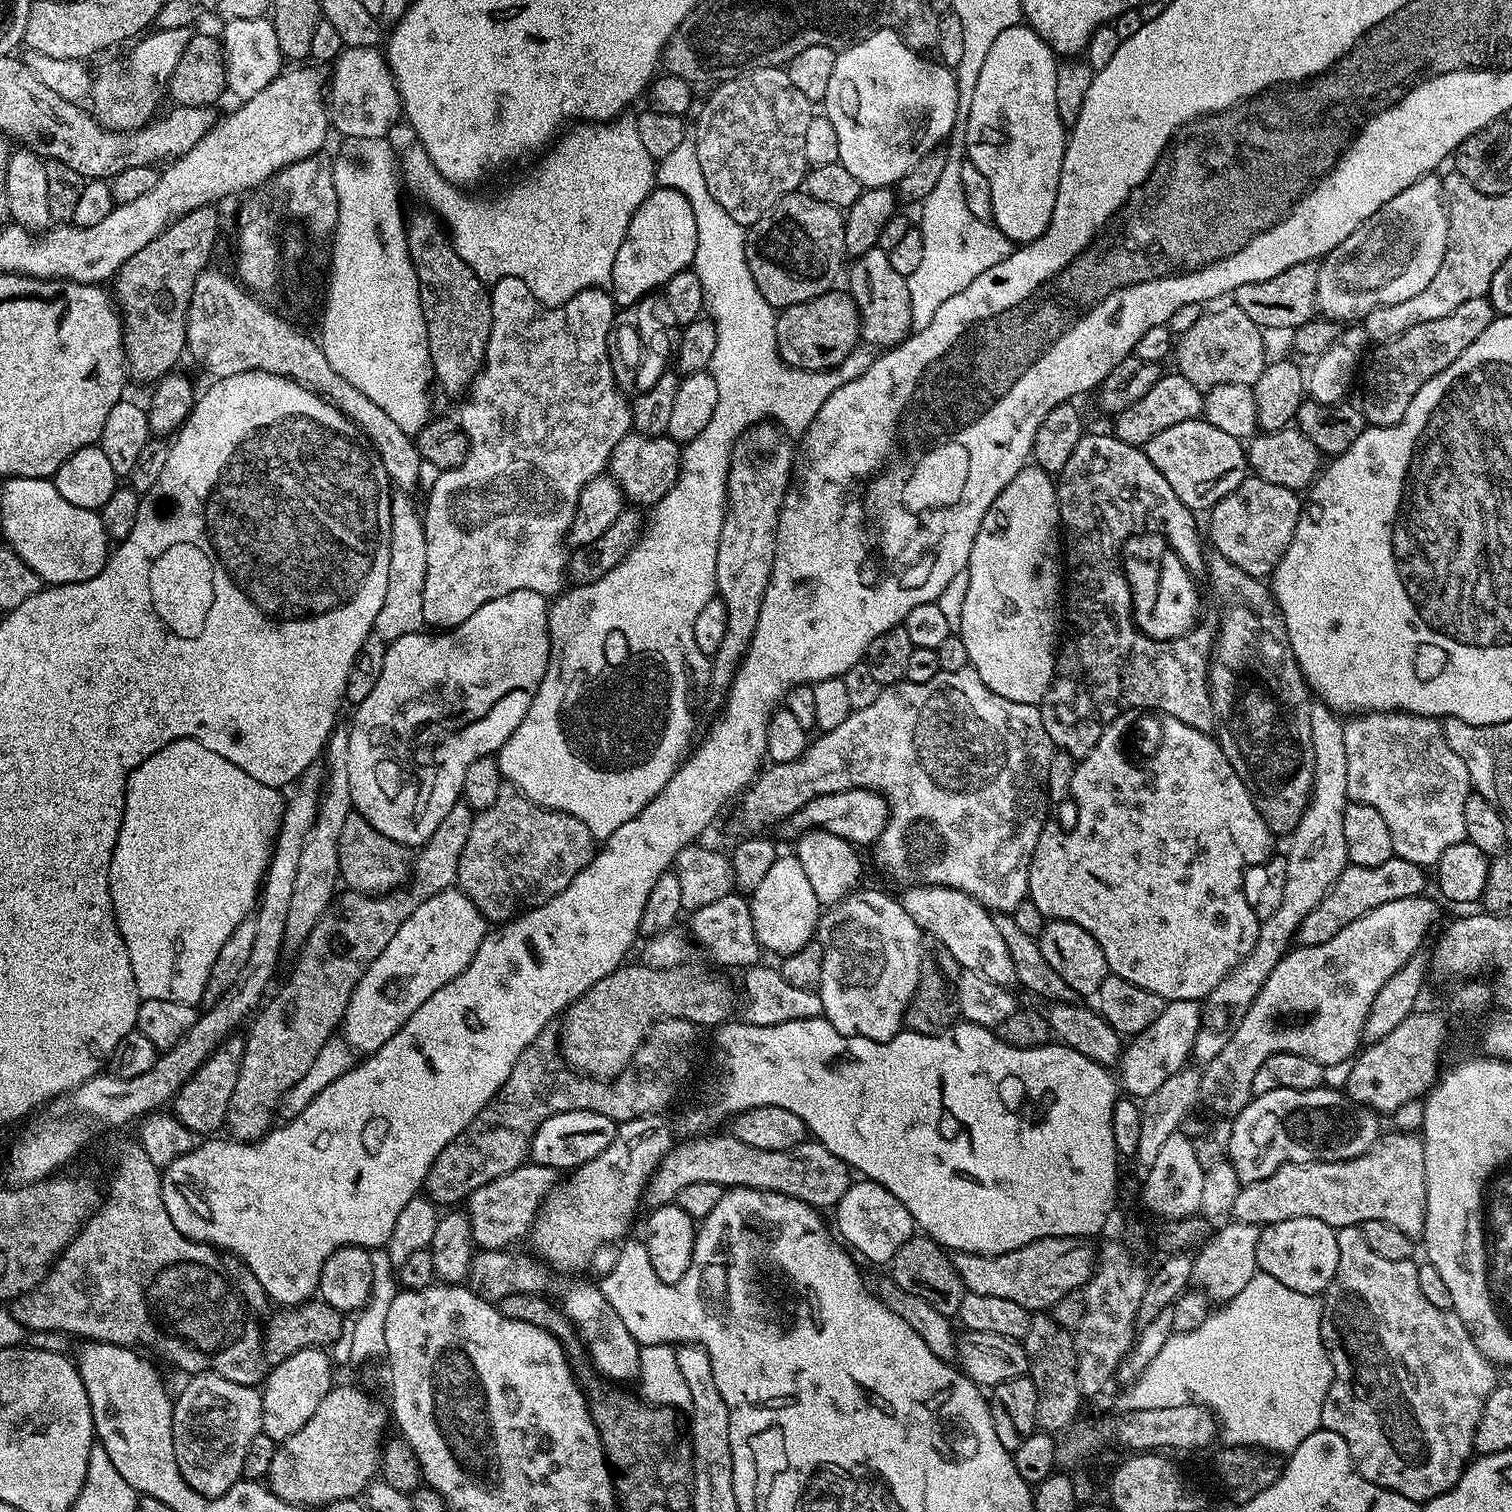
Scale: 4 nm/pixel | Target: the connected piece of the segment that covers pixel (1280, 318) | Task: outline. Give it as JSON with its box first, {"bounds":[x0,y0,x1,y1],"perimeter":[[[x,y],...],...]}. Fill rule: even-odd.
{"bounds":[1234,260,1319,330],"perimeter":[[[1315,260],[1298,262],[1298,266],[1290,266],[1282,270],[1282,274],[1274,274],[1274,278],[1266,278],[1262,282],[1246,282],[1246,286],[1238,286],[1234,293],[1234,302],[1262,330],[1268,328],[1288,328],[1295,330],[1307,320],[1317,315],[1316,291],[1318,290],[1319,263]]]}

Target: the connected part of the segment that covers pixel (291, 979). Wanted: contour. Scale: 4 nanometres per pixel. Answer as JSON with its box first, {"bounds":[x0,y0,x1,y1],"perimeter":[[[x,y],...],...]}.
{"bounds":[226,802,474,1142],"perimeter":[[[463,802],[455,804],[442,818],[438,830],[430,834],[430,838],[415,853],[414,871],[410,877],[410,883],[403,890],[397,890],[387,894],[369,894],[367,892],[353,892],[344,890],[333,899],[328,909],[318,918],[318,926],[310,932],[310,938],[306,940],[303,948],[295,957],[296,965],[288,976],[288,981],[275,989],[276,997],[269,999],[255,1013],[251,1021],[252,1029],[246,1032],[244,1041],[244,1053],[240,1059],[240,1073],[238,1074],[238,1086],[234,1086],[234,1098],[230,1098],[226,1128],[235,1139],[251,1142],[260,1139],[265,1132],[273,1127],[274,1117],[277,1115],[280,1099],[282,1099],[298,1082],[302,1082],[306,1070],[314,1066],[314,1058],[318,1058],[318,1050],[326,1046],[326,1042],[333,1039],[332,1032],[341,1027],[348,999],[354,994],[362,974],[366,974],[368,967],[386,950],[390,938],[398,934],[398,926],[414,914],[418,905],[439,892],[445,892],[456,884],[458,874],[458,858],[462,858],[462,849],[466,847],[466,838],[470,838],[470,830],[474,813],[469,804]]]}

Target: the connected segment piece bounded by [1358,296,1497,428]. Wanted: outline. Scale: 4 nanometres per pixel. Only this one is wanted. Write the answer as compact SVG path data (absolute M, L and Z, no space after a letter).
M1487 296L1470 298L1470 302L1462 302L1462 306L1446 314L1446 318L1434 318L1434 322L1410 326L1410 330L1406 330L1401 336L1395 336L1393 340L1383 341L1379 346L1373 347L1376 349L1371 349L1358 384L1358 407L1364 413L1365 421L1374 428L1390 428L1399 424L1414 394L1418 394L1418 390L1422 390L1422 386L1426 386L1430 378L1442 374L1442 370L1446 370L1450 362L1462 358L1462 350L1466 350L1466 346L1470 346L1474 338L1482 338L1482 330L1493 327L1496 319L1496 311Z

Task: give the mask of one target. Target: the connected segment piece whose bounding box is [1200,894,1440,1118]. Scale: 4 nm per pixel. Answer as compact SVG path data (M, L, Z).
M1428 894L1398 898L1398 902L1386 902L1386 906L1378 906L1362 914L1362 918L1338 930L1330 942L1322 942L1318 946L1296 946L1285 952L1278 966L1270 970L1270 978L1266 978L1262 990L1258 990L1258 998L1254 998L1232 1031L1230 1042L1226 1042L1226 1046L1218 1050L1214 1059L1203 1065L1200 1096L1205 1106L1227 1118L1238 1115L1248 1104L1258 1066L1262 1066L1262 1062L1274 1054L1302 1054L1325 1066L1340 1064L1343 1060L1351 1061L1361 1047L1366 1014L1370 1014L1370 1002L1374 1002L1374 994L1378 994L1389 978L1398 974L1402 966L1406 966L1415 952L1425 947L1424 939L1439 916L1440 908Z

